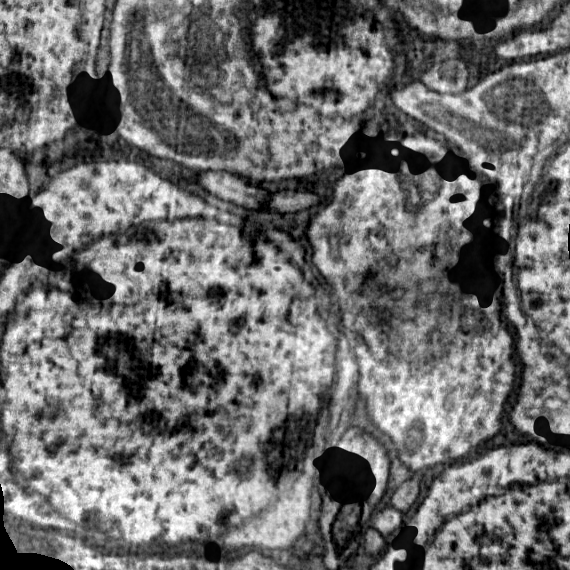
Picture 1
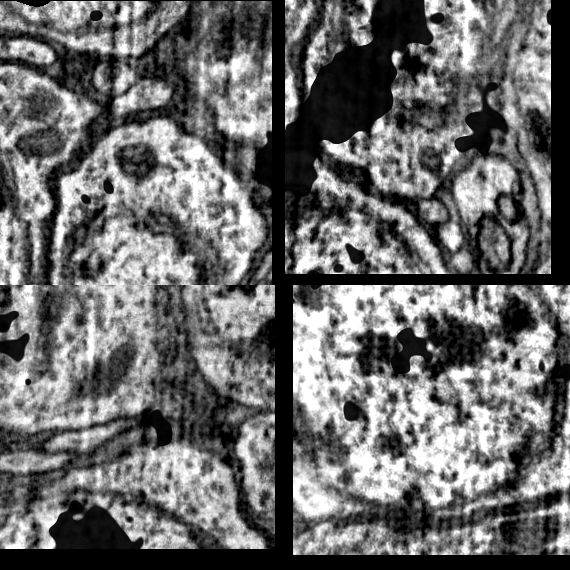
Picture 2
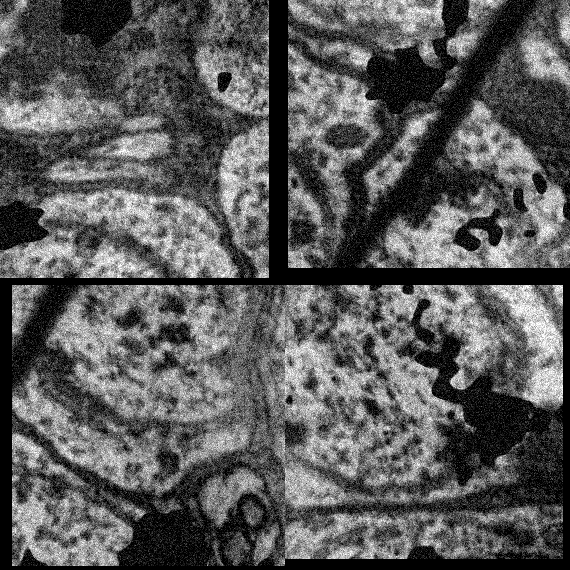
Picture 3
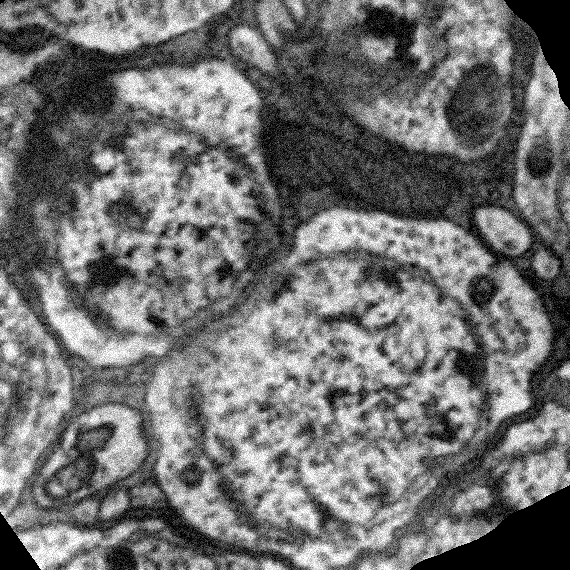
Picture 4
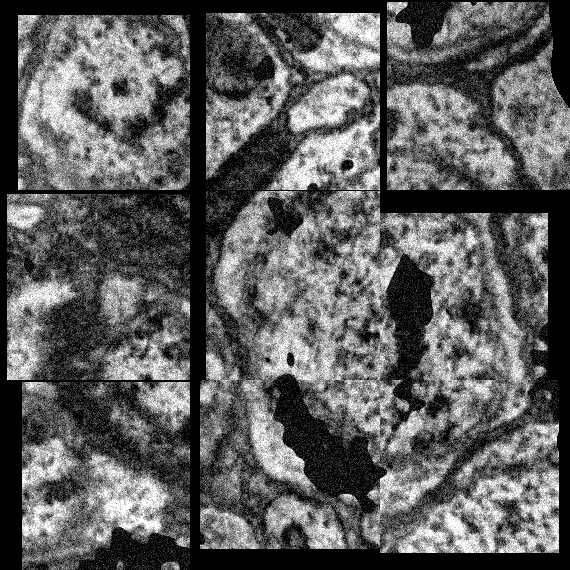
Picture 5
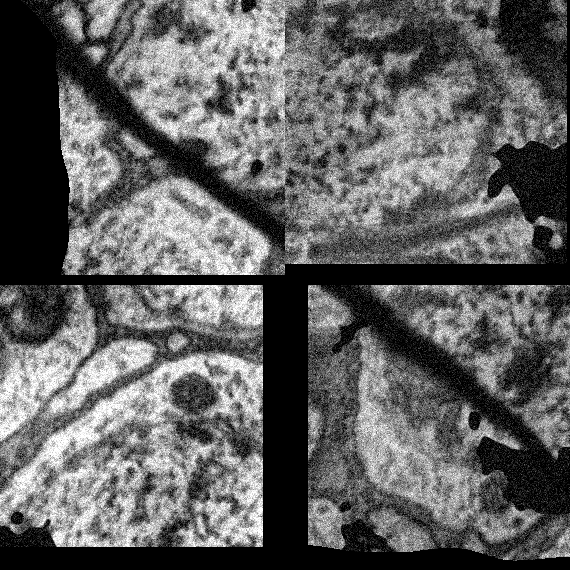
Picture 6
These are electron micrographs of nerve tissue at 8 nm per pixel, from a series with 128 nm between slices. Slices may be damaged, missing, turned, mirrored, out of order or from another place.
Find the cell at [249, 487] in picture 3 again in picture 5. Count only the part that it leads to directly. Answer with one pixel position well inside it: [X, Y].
[319, 522]

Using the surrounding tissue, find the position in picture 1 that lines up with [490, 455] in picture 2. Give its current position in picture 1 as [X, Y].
[87, 471]

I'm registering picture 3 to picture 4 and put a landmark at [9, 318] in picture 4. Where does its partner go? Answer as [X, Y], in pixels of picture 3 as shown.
[389, 530]

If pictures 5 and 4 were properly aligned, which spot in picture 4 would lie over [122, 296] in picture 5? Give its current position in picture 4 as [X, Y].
[219, 160]

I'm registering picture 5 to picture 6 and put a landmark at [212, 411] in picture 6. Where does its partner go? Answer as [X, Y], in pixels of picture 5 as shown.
[417, 132]

